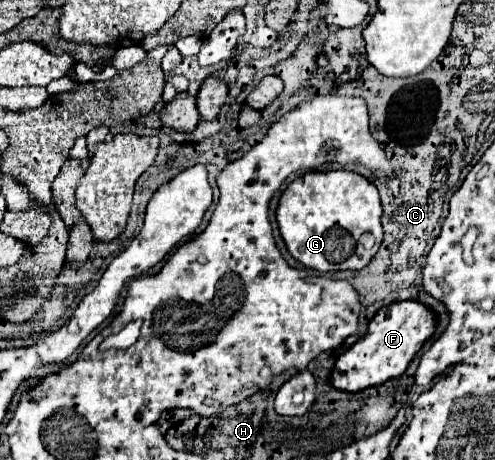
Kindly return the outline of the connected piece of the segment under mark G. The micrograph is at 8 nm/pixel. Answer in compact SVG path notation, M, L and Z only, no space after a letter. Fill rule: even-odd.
M308 171L284 189L276 209L276 221L288 253L318 271L356 271L366 267L382 243L380 217L378 189L366 177L352 171ZM364 233L374 235L372 249L360 243Z

